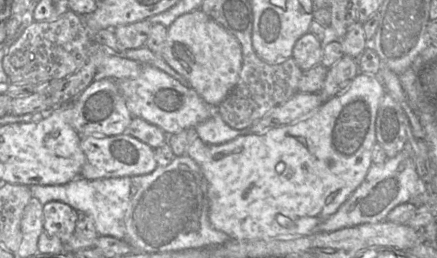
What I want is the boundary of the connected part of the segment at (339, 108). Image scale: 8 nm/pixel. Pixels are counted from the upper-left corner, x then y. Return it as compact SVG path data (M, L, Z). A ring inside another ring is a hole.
M359 73L340 94L329 98L308 116L289 125L273 128L264 133L241 135L229 142L219 145L204 143L198 137L195 128L189 128L182 130L180 133L167 134L167 145L169 145L171 136L173 135L186 137L188 141L186 155L191 157L198 164L207 183L209 221L215 229L226 233L230 240L271 240L309 235L320 222L337 211L342 203L344 203L351 193L363 182L369 168L373 164L372 150L376 144L376 117L380 100L384 93L385 89L377 75Z

